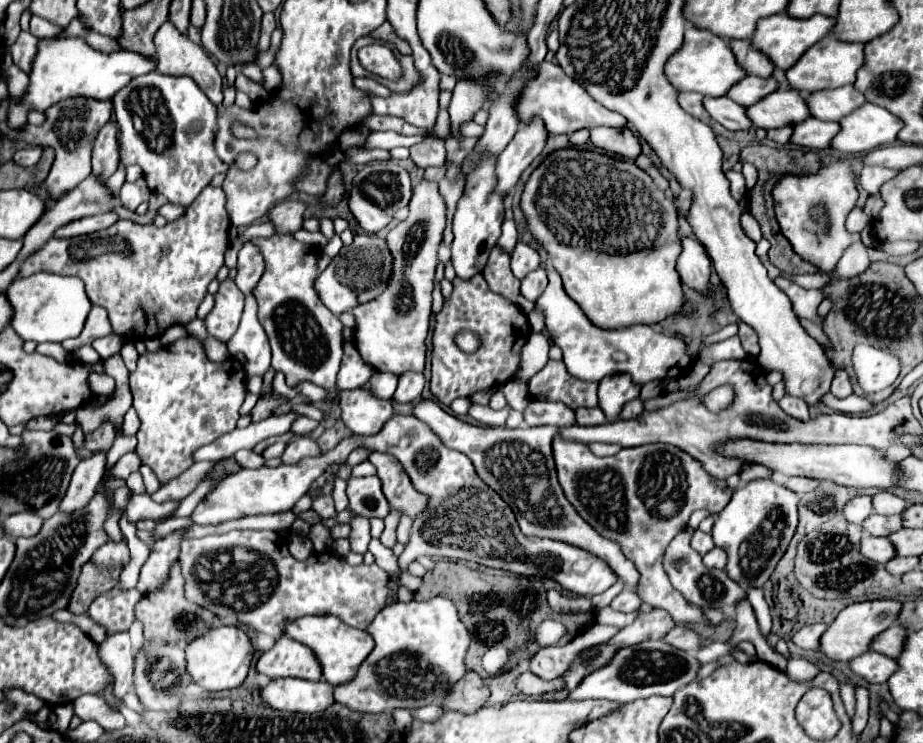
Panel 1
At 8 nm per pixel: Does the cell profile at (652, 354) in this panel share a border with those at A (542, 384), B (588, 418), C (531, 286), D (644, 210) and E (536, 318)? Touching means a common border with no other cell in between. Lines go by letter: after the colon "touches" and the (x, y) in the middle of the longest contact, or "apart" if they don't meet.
A: touches (574, 376)
B: apart
C: touches (545, 287)
D: touches (585, 313)
E: touches (544, 317)

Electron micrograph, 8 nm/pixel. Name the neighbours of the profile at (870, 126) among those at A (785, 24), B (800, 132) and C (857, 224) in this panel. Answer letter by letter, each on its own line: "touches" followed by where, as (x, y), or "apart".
A: apart
B: touches (835, 135)
C: apart

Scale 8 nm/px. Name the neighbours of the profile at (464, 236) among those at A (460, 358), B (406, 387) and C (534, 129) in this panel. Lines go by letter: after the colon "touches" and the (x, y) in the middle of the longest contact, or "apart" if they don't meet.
A: touches (469, 277)
B: apart
C: touches (496, 178)

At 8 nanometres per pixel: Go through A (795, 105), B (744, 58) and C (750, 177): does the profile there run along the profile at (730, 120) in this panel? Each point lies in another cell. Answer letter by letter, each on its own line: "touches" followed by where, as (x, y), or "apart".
A: touches (747, 117)
B: apart
C: apart

